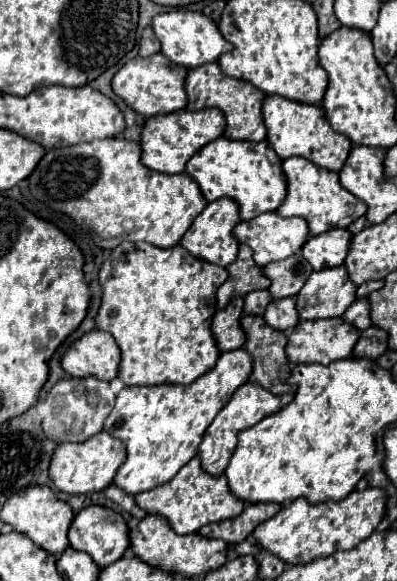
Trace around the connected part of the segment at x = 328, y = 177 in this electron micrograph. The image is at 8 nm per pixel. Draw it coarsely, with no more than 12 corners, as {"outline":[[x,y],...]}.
{"outline":[[302,157],[282,163],[282,217],[306,219],[310,235],[348,227],[366,205],[338,173]]}

